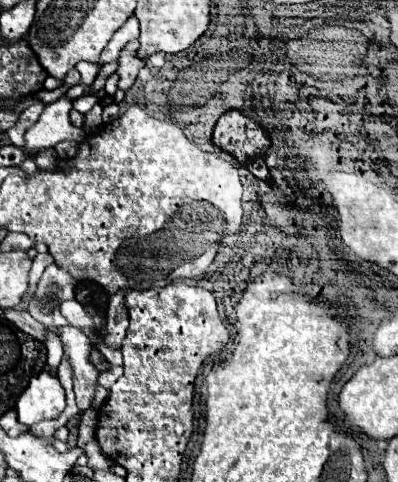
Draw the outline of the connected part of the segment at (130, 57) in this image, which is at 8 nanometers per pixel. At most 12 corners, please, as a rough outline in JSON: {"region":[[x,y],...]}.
{"region":[[137,40],[123,48],[117,74],[119,88],[129,90],[145,60],[135,54]]}

